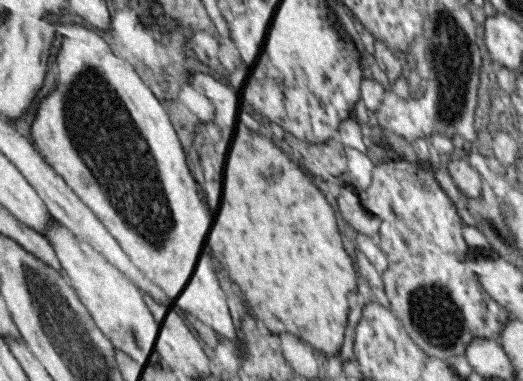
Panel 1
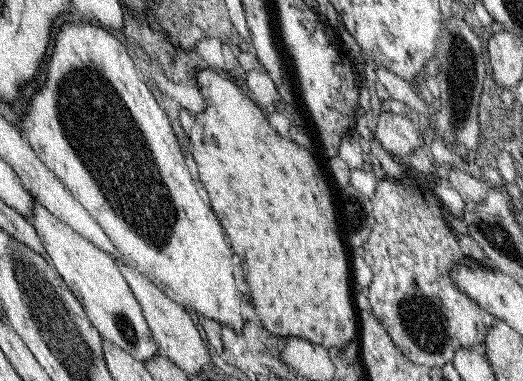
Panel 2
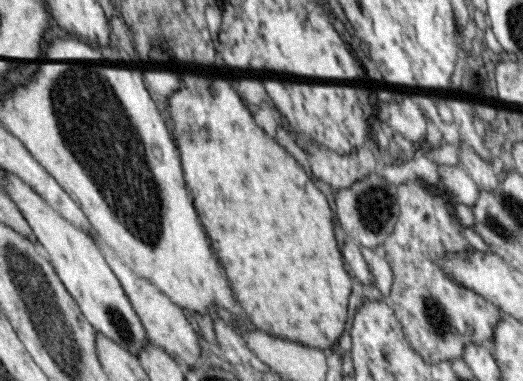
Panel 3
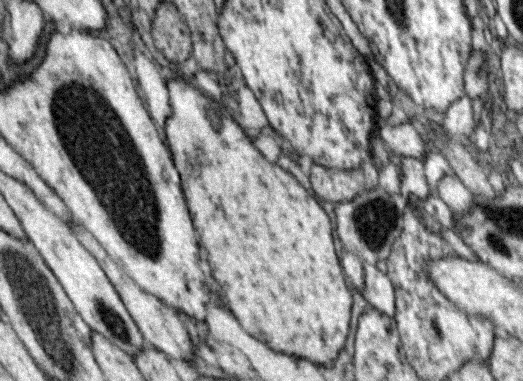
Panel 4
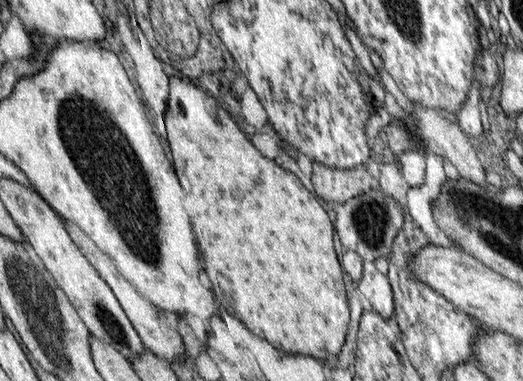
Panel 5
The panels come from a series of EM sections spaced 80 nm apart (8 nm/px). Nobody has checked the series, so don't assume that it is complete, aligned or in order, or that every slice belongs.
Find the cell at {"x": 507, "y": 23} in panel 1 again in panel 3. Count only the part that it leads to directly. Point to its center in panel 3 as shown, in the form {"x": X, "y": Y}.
{"x": 515, "y": 82}

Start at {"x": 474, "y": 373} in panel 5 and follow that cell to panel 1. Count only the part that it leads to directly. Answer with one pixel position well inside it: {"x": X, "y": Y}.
{"x": 485, "y": 355}

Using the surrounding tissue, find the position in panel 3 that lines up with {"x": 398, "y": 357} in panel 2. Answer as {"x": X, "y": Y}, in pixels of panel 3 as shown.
{"x": 412, "y": 345}

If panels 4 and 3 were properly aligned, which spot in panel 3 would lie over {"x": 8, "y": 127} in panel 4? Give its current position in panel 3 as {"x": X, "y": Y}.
{"x": 9, "y": 120}

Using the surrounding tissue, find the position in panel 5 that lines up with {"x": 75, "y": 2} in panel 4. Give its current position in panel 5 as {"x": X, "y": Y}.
{"x": 78, "y": 11}

